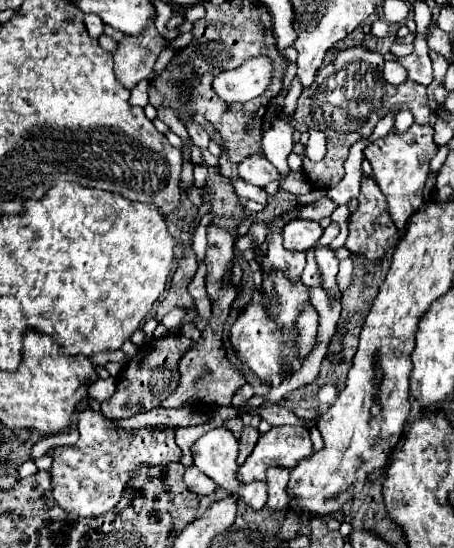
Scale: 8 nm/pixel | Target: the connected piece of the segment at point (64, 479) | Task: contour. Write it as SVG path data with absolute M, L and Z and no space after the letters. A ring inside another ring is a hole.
M91 409L83 411L77 421L79 441L75 445L63 445L47 455L51 455L51 475L53 475L53 495L59 507L67 513L79 517L99 517L113 509L121 499L121 491L133 477L135 465L165 465L179 461L183 451L175 443L175 433L171 429L151 429L143 427L135 437L125 437L125 429L113 425L111 419L95 413Z

